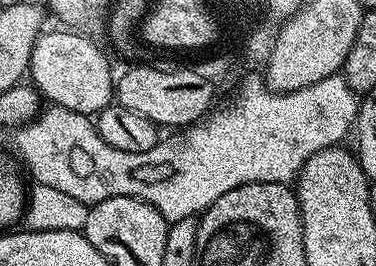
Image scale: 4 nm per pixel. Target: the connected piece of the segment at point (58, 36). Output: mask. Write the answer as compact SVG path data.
M66 29L59 31L44 30L39 40L33 45L33 57L29 68L29 79L34 86L38 87L40 96L50 101L54 106L64 107L70 111L76 111L88 117L94 116L105 108L112 106L115 93L116 80L111 79L111 63L107 55L95 44L94 38L87 38L77 32Z

